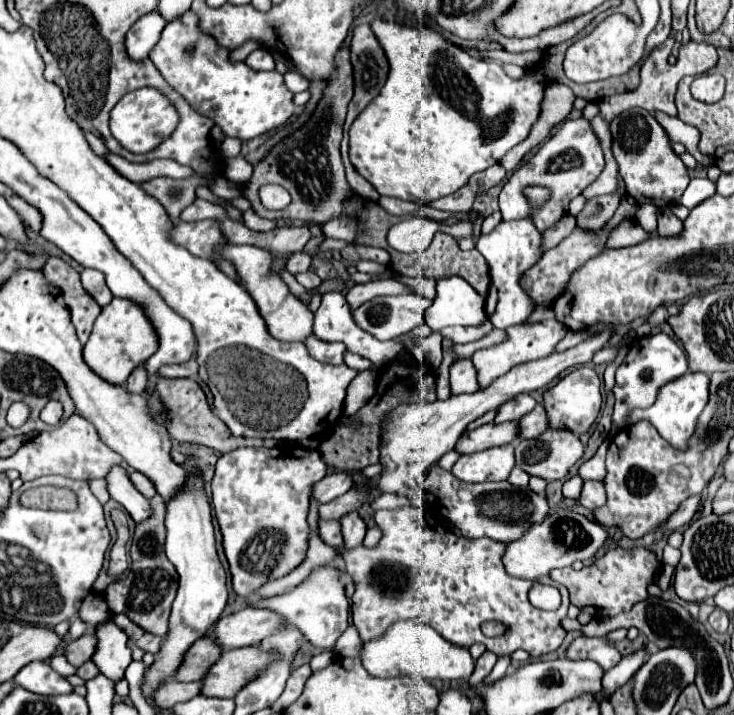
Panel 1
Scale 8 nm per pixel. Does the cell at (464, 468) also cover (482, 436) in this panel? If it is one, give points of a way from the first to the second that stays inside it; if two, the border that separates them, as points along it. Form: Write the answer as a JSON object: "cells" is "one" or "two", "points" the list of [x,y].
{"cells":"two","points":[[460,456],[472,455],[473,453],[478,453],[484,451],[485,449],[490,449],[491,447],[513,444]]}

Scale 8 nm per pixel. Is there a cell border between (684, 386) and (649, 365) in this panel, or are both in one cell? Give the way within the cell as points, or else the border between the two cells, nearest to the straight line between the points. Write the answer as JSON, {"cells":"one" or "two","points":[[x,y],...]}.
{"cells":"two","points":[[646,410],[655,404],[658,392],[665,385],[677,380],[679,377],[685,376],[685,373],[689,371]]}

